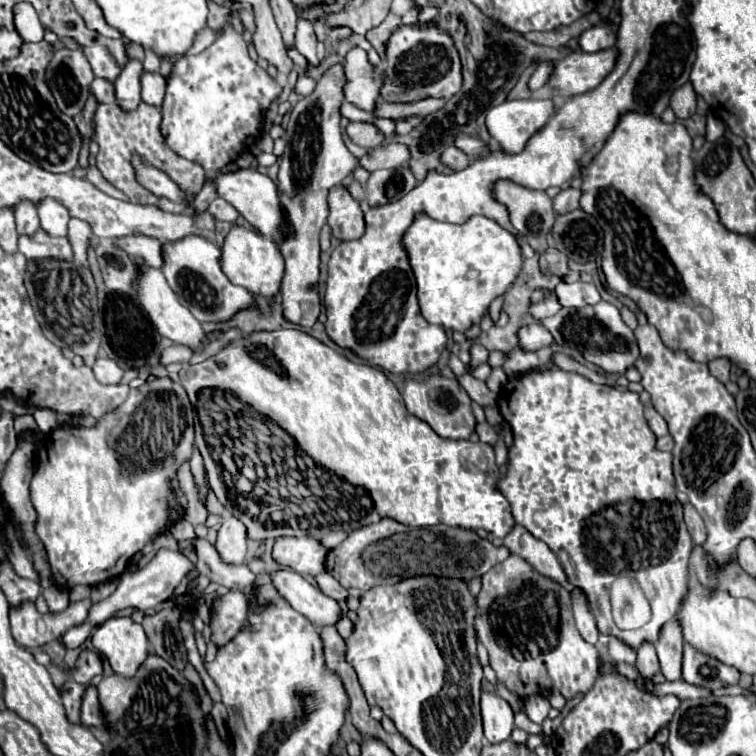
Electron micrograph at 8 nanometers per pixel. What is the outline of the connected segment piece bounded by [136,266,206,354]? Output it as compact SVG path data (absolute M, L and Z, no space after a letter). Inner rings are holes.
M144 266L144 270L140 272L140 280L138 280L138 298L140 298L140 304L144 306L144 310L148 312L152 324L158 328L158 332L166 338L170 338L174 344L180 344L180 346L188 346L194 354L200 354L206 344L204 344L204 330L202 330L202 324L192 316L192 312L180 304L180 300L176 298L176 294L172 292L172 288L168 286L162 270L156 270L156 268L148 268Z

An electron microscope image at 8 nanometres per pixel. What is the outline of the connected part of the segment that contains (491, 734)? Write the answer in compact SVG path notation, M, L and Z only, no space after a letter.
M482 692L482 720L484 736L492 744L508 740L514 730L514 712L510 704L492 692Z

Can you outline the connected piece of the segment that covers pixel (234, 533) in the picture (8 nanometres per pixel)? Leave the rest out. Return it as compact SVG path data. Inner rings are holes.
M228 516L220 526L216 540L216 548L222 560L228 564L242 564L248 548L246 542L248 542L246 526L236 516Z

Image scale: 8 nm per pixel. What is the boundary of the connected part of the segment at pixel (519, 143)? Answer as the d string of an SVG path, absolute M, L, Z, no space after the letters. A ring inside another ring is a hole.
M550 98L506 100L488 112L486 126L506 154L520 154L528 144L528 138L532 138L536 130L542 130L554 112L556 106Z

